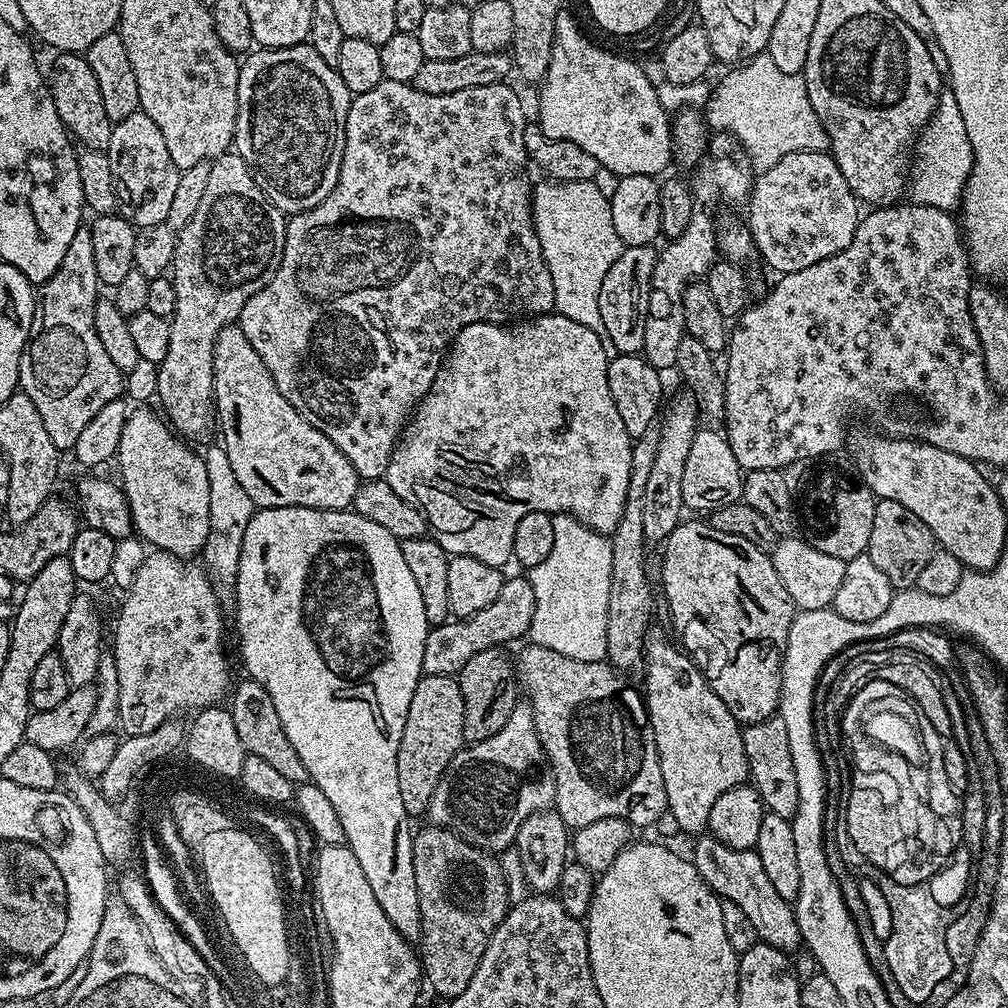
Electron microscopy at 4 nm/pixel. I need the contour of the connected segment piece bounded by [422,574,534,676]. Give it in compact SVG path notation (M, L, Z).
M509 575L505 579L498 598L494 598L494 602L490 602L490 606L486 606L486 610L478 610L478 614L473 616L452 618L443 624L429 627L426 646L422 650L423 675L442 674L443 676L456 676L462 670L462 666L466 666L466 662L470 658L474 658L474 654L478 654L487 648L508 646L511 640L525 639L528 636L530 622L534 622L534 586L530 586L527 575L520 575Z

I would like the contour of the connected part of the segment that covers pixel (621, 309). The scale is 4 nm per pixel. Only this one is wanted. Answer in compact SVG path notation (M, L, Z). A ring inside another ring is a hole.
M651 244L625 248L624 252L610 266L606 278L602 278L602 290L598 290L598 310L602 314L602 326L614 342L614 350L621 356L635 356L643 353L642 341L646 334L646 314L650 302L650 278L654 274L657 249Z

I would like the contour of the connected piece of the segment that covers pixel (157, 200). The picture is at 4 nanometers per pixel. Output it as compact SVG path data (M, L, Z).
M142 111L130 114L130 118L115 121L106 155L110 162L110 174L114 174L119 215L125 216L137 228L165 223L181 169L176 168L170 159L158 125L146 118Z

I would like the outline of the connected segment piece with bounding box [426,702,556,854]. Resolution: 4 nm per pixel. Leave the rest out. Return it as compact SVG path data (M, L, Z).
M524 702L517 703L512 718L510 722L506 722L506 726L502 726L502 730L498 730L498 734L490 734L490 738L482 742L461 748L450 766L446 766L438 787L434 790L434 796L430 798L426 813L429 825L450 830L475 848L493 854L501 854L515 845L518 830L522 822L526 822L526 818L551 809L556 803L556 779L548 755L531 722L531 707Z

